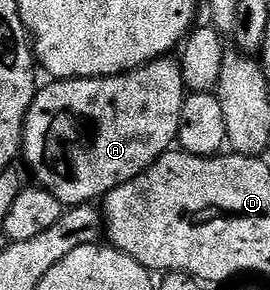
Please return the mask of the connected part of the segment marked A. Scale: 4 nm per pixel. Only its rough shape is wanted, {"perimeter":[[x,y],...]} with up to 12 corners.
{"perimeter":[[168,55],[53,79],[20,156],[88,205],[174,148],[187,96]]}

